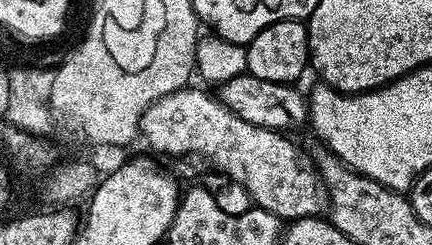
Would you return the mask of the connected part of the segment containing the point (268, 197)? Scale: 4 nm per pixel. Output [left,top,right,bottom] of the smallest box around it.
[140,87,328,221]

